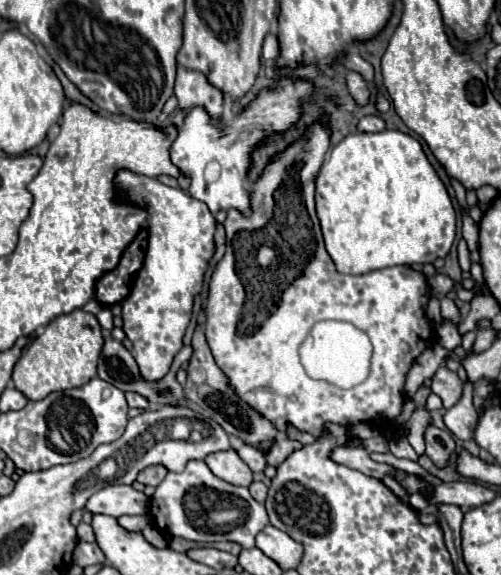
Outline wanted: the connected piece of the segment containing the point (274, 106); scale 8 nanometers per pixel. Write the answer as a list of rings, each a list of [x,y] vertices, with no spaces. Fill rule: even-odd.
[[[282,80],[274,90],[262,90],[258,98],[230,124],[218,122],[212,124],[204,108],[194,108],[184,118],[184,124],[178,126],[178,138],[170,148],[172,162],[190,176],[190,196],[202,200],[212,214],[218,210],[236,208],[242,214],[250,214],[250,194],[246,188],[246,174],[250,170],[250,152],[262,142],[264,136],[272,132],[282,132],[298,120],[300,100],[312,96],[312,84],[298,80]],[[216,162],[218,178],[208,182],[204,176],[206,164]]]

